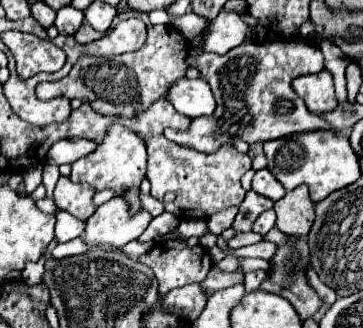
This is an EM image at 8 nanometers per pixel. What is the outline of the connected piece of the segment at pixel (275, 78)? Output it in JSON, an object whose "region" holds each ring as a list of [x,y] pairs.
{"region":[[[264,41],[264,43],[242,43],[236,49],[230,49],[224,55],[216,55],[216,53],[200,53],[200,55],[188,55],[186,57],[188,67],[196,67],[202,75],[202,79],[208,81],[212,93],[222,93],[222,99],[218,97],[216,109],[212,115],[208,117],[196,117],[192,119],[192,125],[186,131],[174,131],[174,129],[166,129],[166,137],[174,143],[180,145],[188,145],[194,147],[198,151],[204,153],[214,153],[222,143],[228,143],[232,139],[244,139],[246,143],[256,143],[256,141],[272,141],[272,139],[280,139],[280,137],[290,137],[294,133],[306,133],[306,131],[334,131],[340,133],[338,129],[334,129],[332,125],[328,125],[320,115],[314,115],[306,109],[304,101],[294,95],[294,91],[290,89],[290,83],[294,77],[300,75],[310,75],[310,73],[318,73],[324,69],[324,57],[322,51],[310,43],[304,41]]]}

